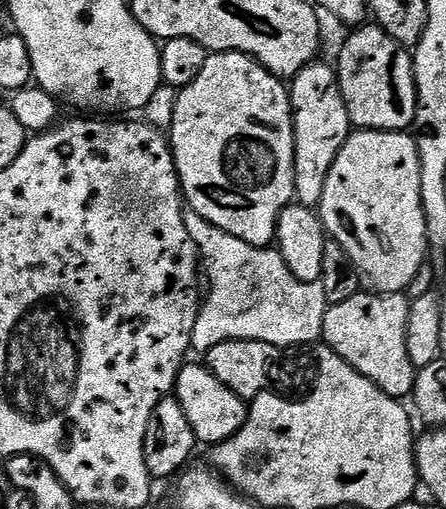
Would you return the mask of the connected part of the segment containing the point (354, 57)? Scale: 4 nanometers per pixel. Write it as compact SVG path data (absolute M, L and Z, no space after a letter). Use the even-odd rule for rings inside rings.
M360 25L353 31L356 32L345 41L338 62L342 97L346 101L353 128L407 132L416 122L416 75L412 71L413 56L409 48L398 45L398 41L394 41L381 27L375 25Z

